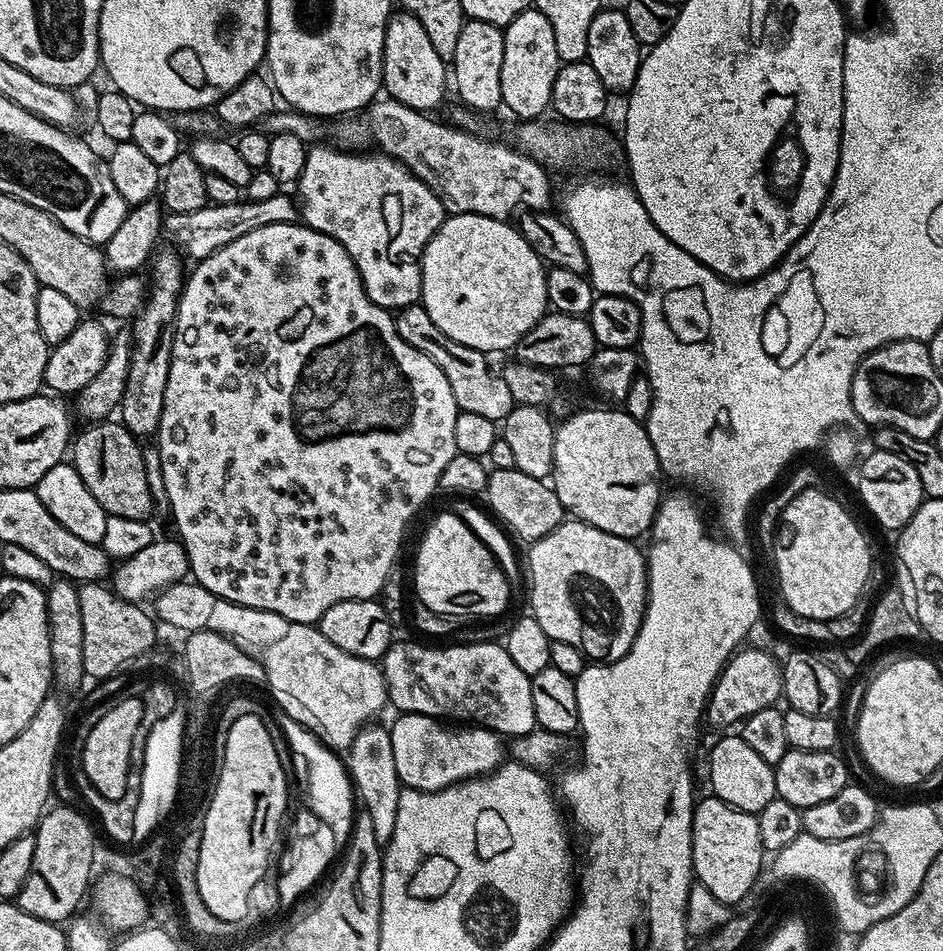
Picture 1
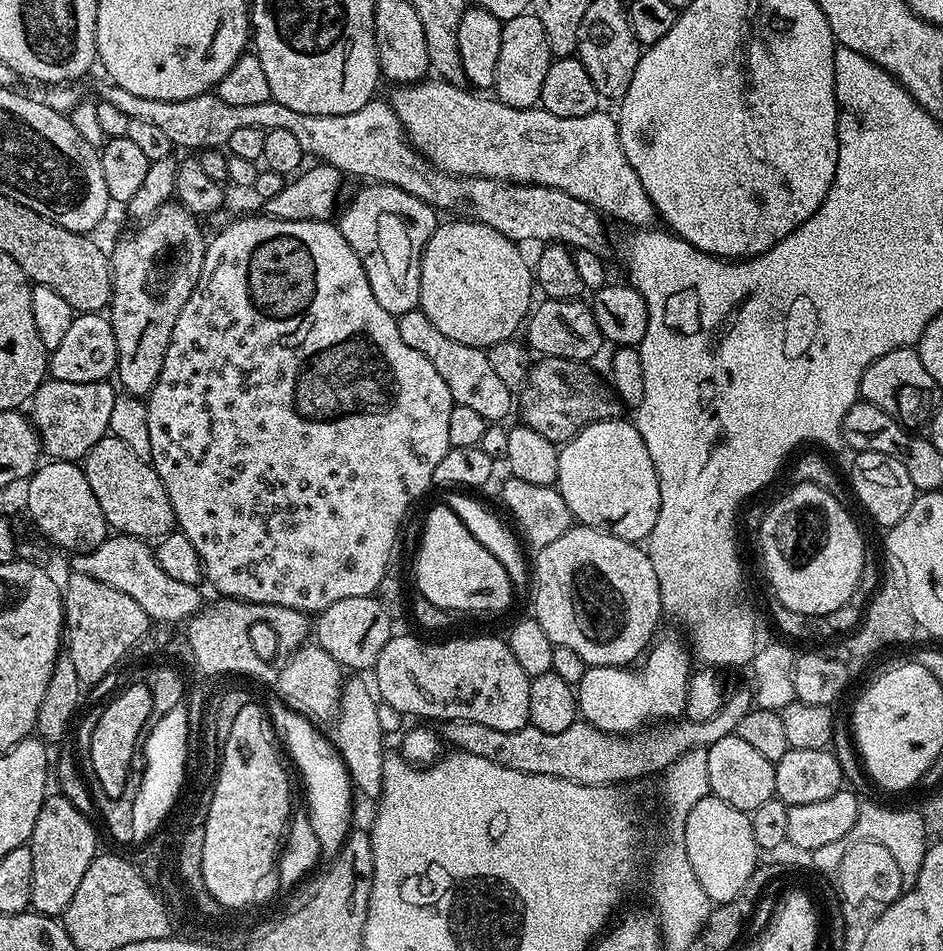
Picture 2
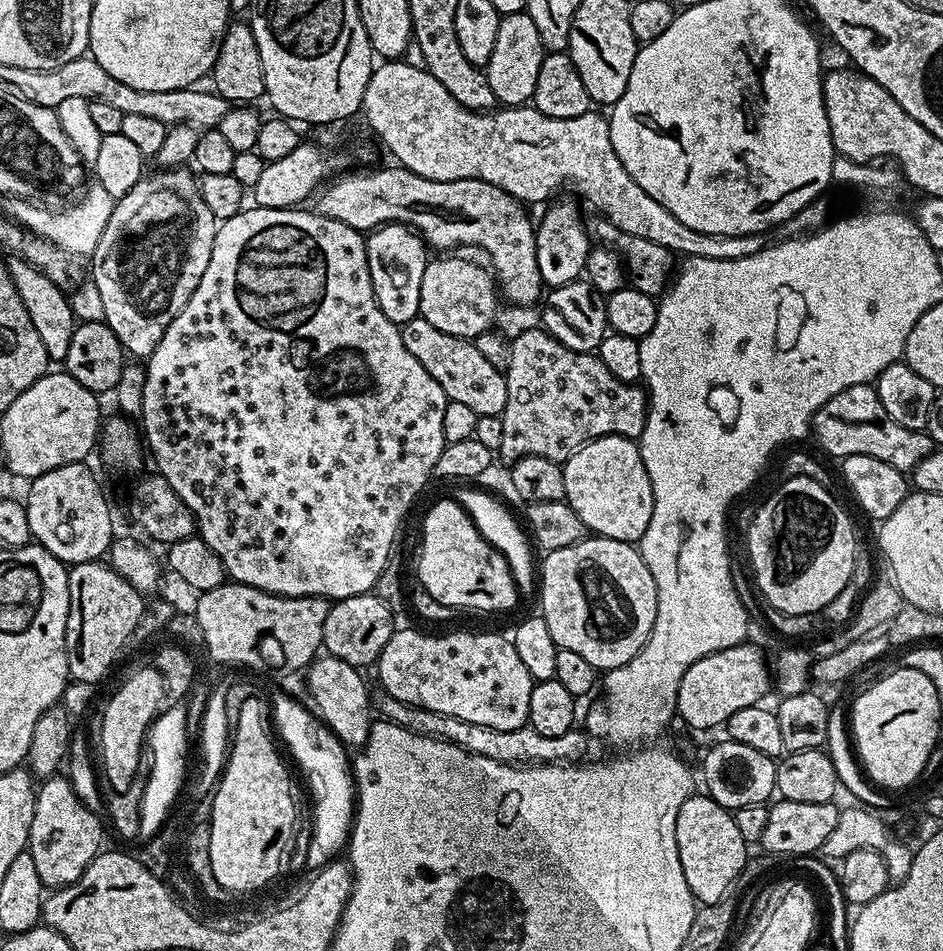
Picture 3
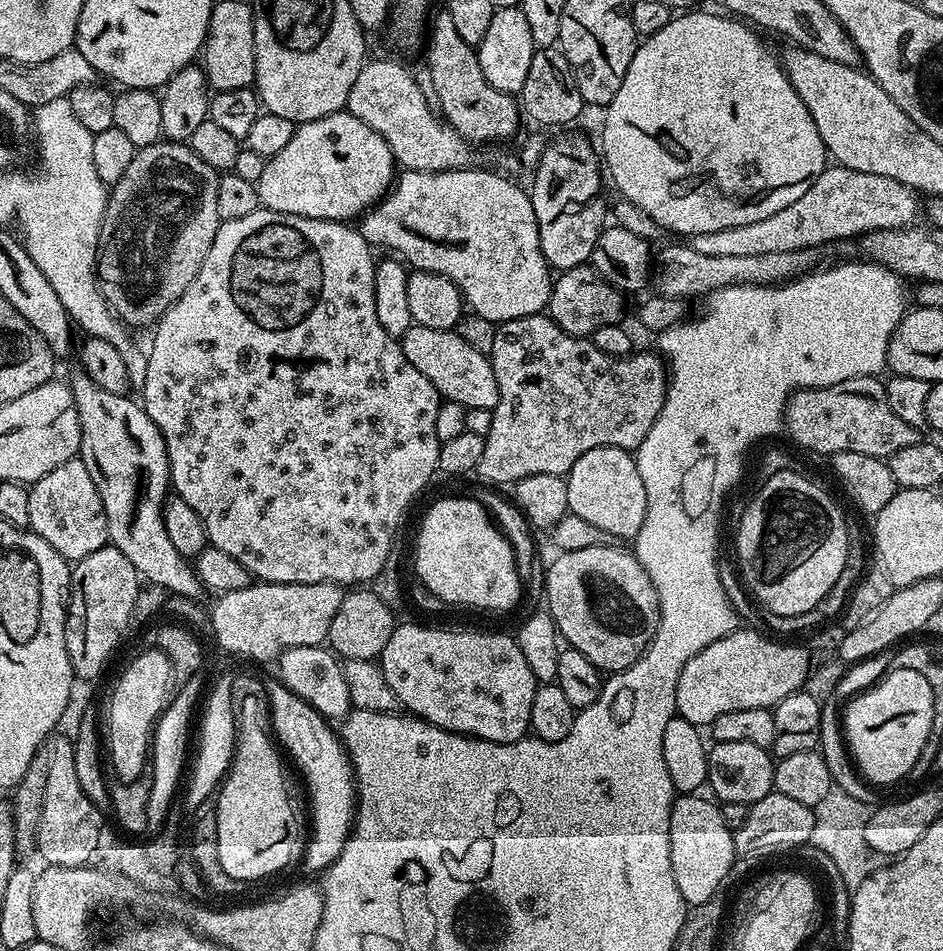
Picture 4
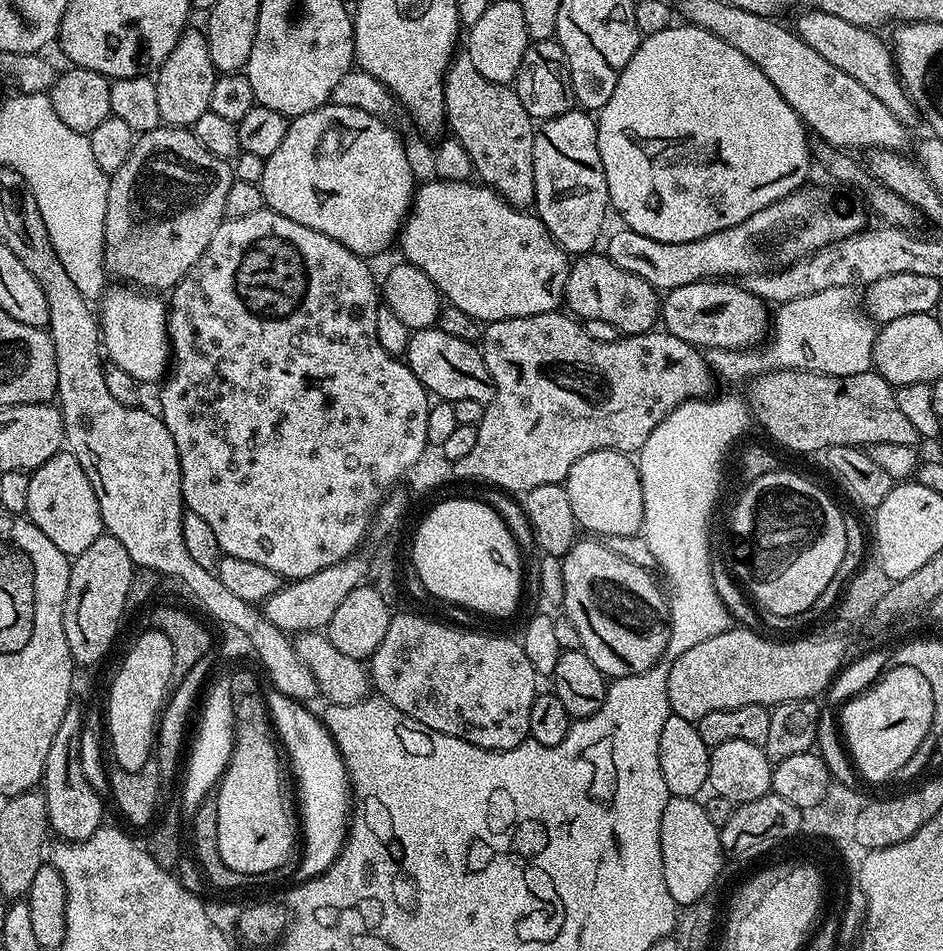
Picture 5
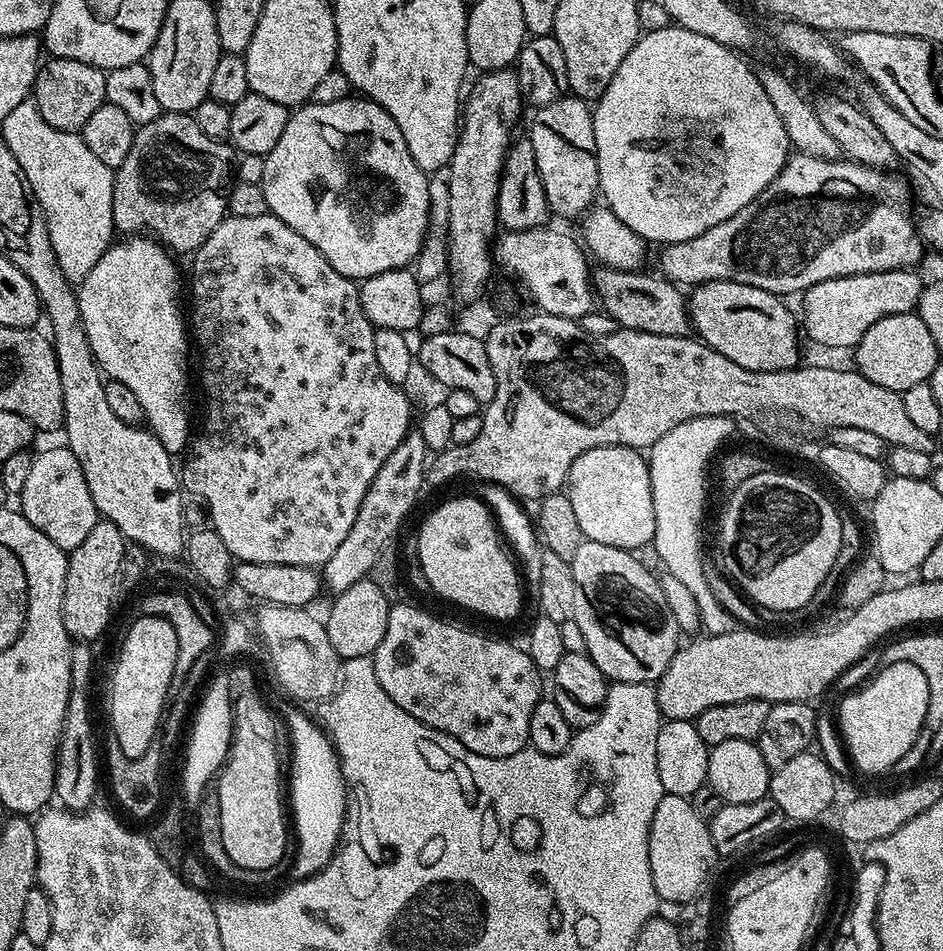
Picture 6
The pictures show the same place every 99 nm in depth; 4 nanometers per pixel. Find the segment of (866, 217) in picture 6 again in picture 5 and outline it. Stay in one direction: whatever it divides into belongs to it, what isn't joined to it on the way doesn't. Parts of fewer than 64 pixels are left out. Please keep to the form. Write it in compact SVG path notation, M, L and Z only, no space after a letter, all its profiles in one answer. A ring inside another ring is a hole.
M805 186L799 192L791 192L786 198L766 206L766 210L750 214L746 222L738 222L738 226L718 230L718 234L694 242L667 244L621 227L620 232L609 238L606 254L614 266L622 266L622 270L646 278L646 282L658 290L669 290L709 278L747 278L757 276L759 272L789 268L828 244L865 231L865 228L862 209L844 200L832 201L822 189Z

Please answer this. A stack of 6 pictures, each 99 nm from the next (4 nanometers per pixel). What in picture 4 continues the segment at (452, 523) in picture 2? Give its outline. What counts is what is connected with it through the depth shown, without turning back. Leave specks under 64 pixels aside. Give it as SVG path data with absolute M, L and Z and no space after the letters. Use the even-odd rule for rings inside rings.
M448 496L429 506L416 536L415 575L448 606L465 604L468 608L504 612L520 600L522 572L516 567L516 556L479 499Z

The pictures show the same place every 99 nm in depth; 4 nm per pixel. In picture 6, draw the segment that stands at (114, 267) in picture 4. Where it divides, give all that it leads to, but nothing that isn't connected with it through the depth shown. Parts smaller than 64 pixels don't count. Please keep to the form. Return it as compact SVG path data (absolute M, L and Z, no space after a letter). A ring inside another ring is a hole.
M161 111L158 118L136 128L136 137L126 162L114 172L112 226L120 234L147 234L169 252L195 253L226 218L228 189L234 183L234 152L224 140L202 134L187 112Z

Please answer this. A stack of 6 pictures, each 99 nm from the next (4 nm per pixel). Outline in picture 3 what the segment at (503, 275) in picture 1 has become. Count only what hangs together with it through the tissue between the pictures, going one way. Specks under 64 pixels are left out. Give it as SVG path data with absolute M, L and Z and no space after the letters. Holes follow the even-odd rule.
M440 254L429 259L422 274L420 316L430 326L442 330L442 334L454 334L463 340L475 340L476 336L496 324L496 300L498 285L493 273L483 263L475 264L464 254Z

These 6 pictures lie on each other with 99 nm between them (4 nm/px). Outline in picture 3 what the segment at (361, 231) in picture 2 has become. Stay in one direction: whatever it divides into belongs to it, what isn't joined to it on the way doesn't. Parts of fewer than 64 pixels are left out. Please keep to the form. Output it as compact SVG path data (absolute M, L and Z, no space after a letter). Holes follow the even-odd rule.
M381 224L379 228L367 233L366 258L370 282L374 286L374 294L382 314L386 314L390 322L398 325L419 316L422 274L430 259L429 249L420 235L404 224Z

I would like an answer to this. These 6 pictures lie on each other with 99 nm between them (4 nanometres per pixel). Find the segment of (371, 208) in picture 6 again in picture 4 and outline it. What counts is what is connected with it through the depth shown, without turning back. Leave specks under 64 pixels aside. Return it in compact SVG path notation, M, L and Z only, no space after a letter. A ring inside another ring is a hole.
M347 110L330 114L326 118L311 120L297 127L294 138L286 142L278 154L267 157L262 178L257 182L258 198L261 205L282 214L294 214L319 220L352 222L364 215L382 200L394 183L398 165L392 156L390 146L362 118L354 118Z

